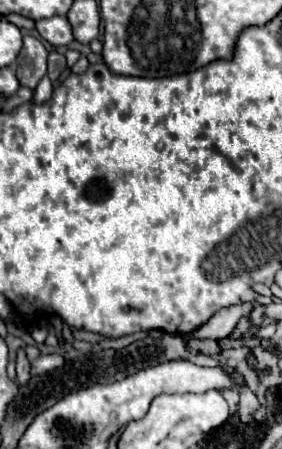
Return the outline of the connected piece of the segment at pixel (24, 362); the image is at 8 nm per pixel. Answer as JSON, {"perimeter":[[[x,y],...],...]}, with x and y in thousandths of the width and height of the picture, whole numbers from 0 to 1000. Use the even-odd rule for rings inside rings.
{"perimeter":[[[64,786],[57,795],[57,840],[64,840],[64,853],[99,853],[106,844],[106,804],[92,800],[85,786]]]}

